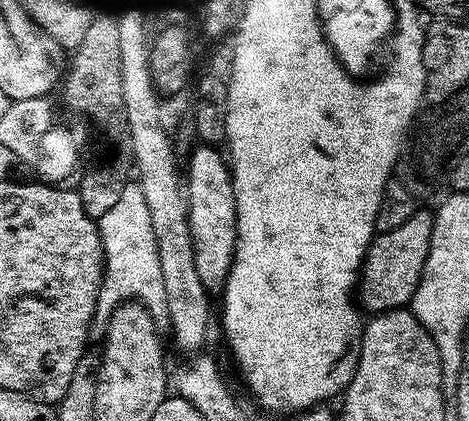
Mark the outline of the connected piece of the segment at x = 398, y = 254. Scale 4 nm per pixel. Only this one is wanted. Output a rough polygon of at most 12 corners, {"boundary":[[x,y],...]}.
{"boundary":[[434,213],[377,232],[355,296],[366,313],[412,301]]}

